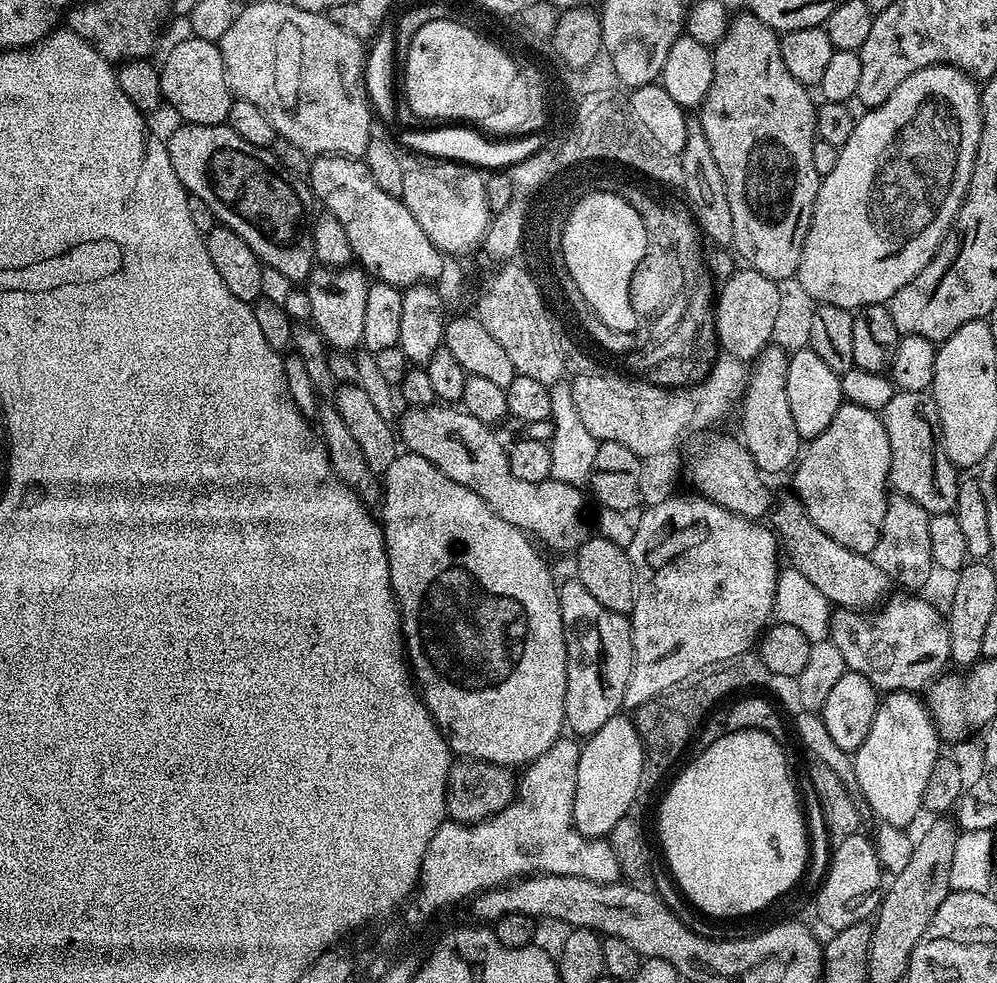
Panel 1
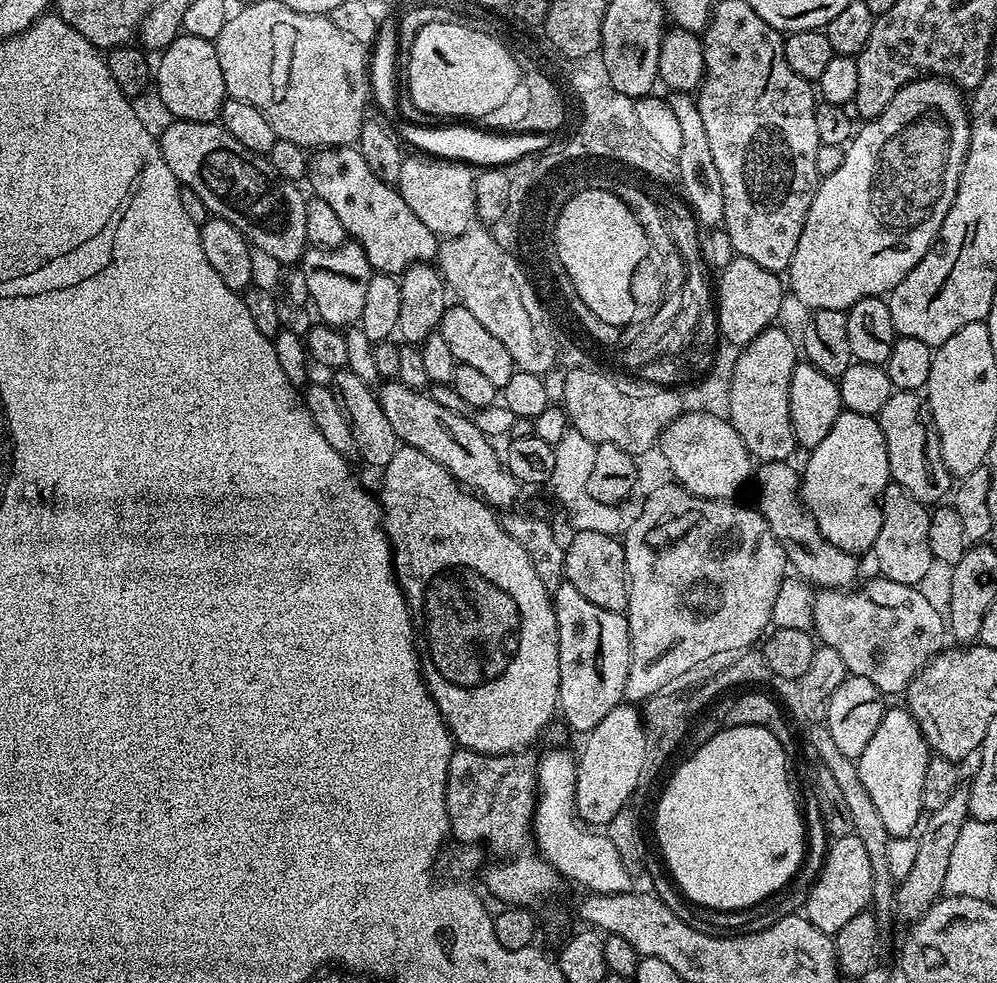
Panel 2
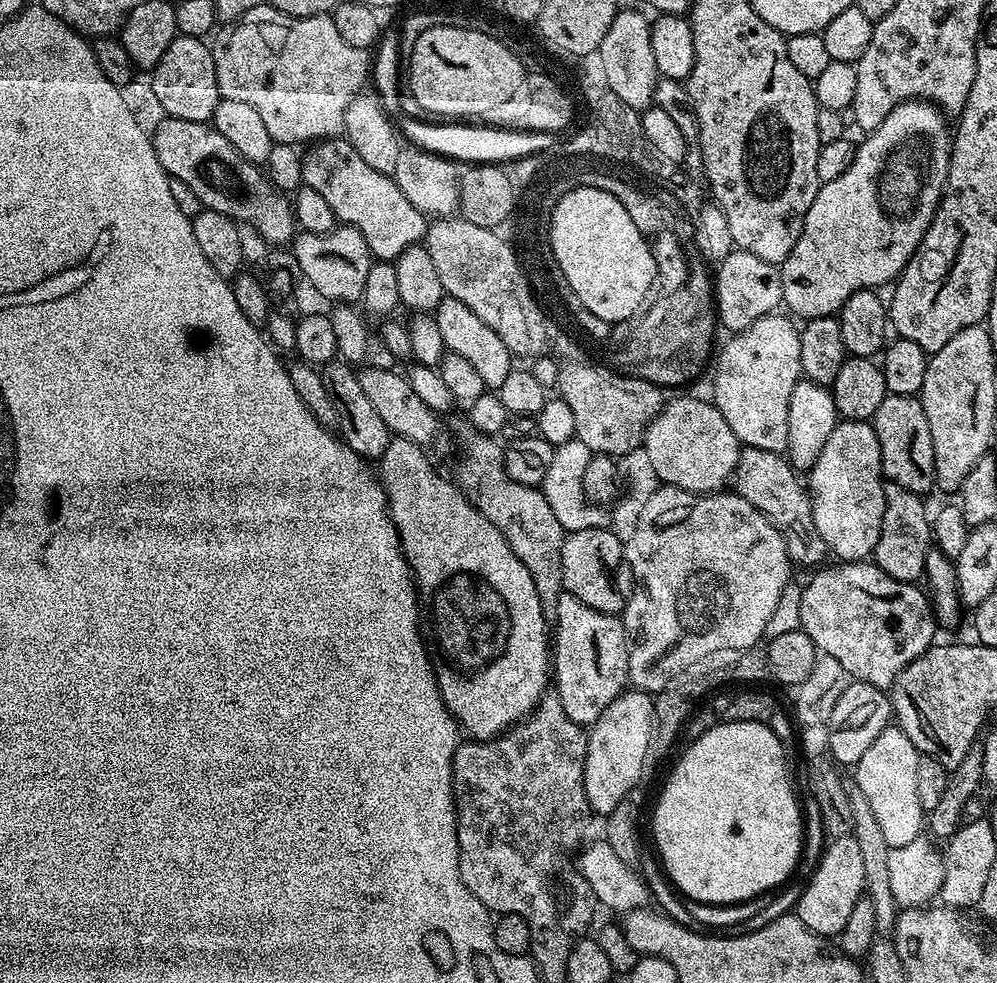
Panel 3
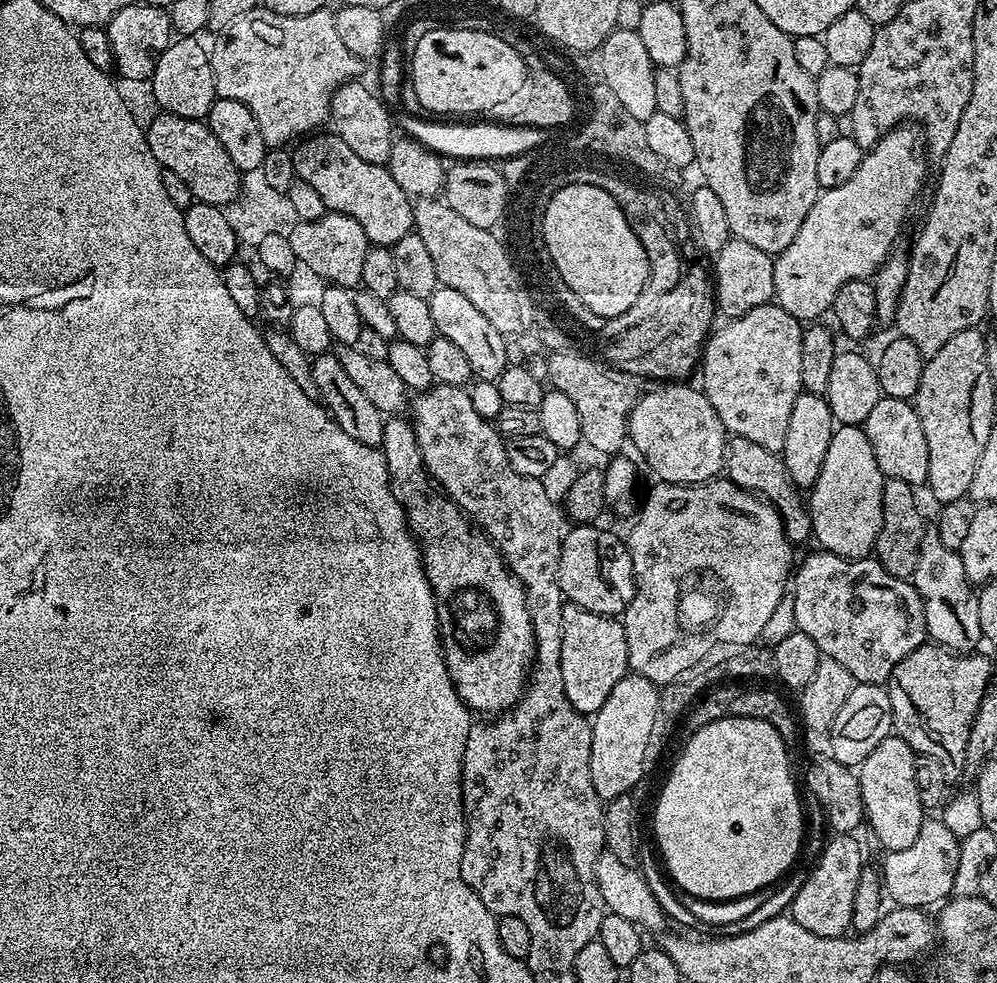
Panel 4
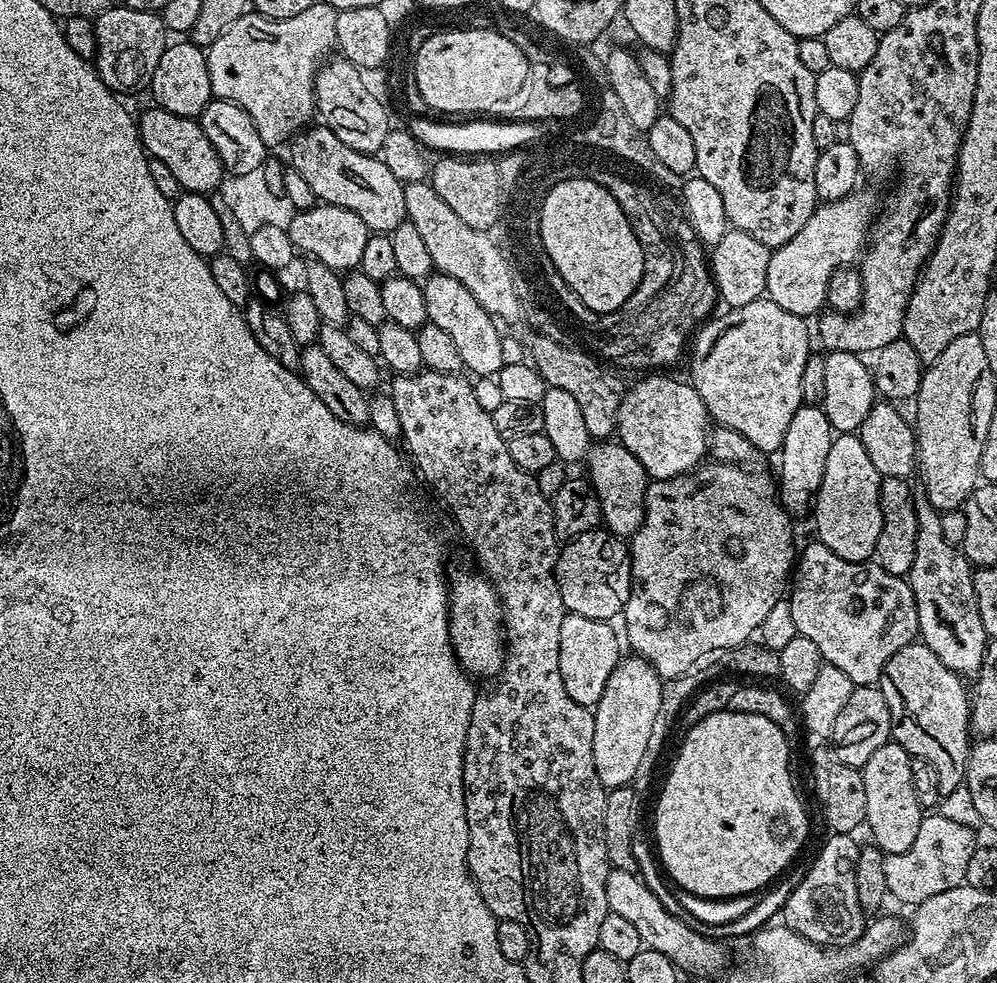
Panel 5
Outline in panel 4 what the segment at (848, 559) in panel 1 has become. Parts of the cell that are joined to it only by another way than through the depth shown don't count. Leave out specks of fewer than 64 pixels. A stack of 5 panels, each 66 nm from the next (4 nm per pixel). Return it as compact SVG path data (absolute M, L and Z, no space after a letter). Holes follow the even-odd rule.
M732 436L728 441L728 449L724 455L724 468L727 479L734 481L747 492L755 492L776 509L780 520L784 523L786 538L794 546L800 546L813 539L812 514L809 505L802 497L801 489L792 483L783 459L777 453L766 450L766 446L758 446L758 442L750 442L750 438Z

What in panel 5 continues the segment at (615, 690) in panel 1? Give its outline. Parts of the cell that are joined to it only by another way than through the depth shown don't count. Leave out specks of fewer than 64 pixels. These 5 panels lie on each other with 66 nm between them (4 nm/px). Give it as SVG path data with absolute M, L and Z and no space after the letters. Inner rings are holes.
M565 615L560 631L560 669L562 682L566 682L566 694L574 702L594 706L606 690L606 681L614 674L614 666L622 658L622 640L607 620Z

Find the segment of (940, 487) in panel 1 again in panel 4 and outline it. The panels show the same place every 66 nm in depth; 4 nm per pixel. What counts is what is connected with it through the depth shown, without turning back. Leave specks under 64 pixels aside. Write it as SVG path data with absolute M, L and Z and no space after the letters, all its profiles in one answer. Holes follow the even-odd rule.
M882 395L871 408L862 425L878 466L890 480L901 480L913 486L924 486L928 482L930 470L930 450L926 450L926 433L922 430L922 418L918 418L912 400L890 398Z

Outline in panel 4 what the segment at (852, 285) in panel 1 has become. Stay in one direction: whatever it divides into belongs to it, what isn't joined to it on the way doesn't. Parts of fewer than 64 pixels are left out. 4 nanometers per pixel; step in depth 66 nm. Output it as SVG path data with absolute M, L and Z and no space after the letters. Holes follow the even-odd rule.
M901 126L891 128L884 137L867 149L854 175L842 186L825 188L820 197L810 206L810 214L806 214L806 222L798 229L798 234L786 250L775 253L774 266L774 297L786 314L801 322L816 322L823 312L827 313L834 302L834 294L846 282L851 280L866 280L875 277L876 273L888 257L893 255L896 239L924 188L924 179L928 176L929 153L926 151L921 129L916 126Z

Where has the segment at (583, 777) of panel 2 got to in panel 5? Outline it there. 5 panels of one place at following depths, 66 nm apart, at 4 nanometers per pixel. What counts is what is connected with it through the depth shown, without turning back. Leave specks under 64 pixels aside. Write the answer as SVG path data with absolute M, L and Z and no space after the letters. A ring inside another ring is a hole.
M625 655L614 666L602 698L594 705L594 766L605 789L631 785L632 779L640 776L654 718L658 718L658 706L662 706L663 689L660 675L641 656Z

